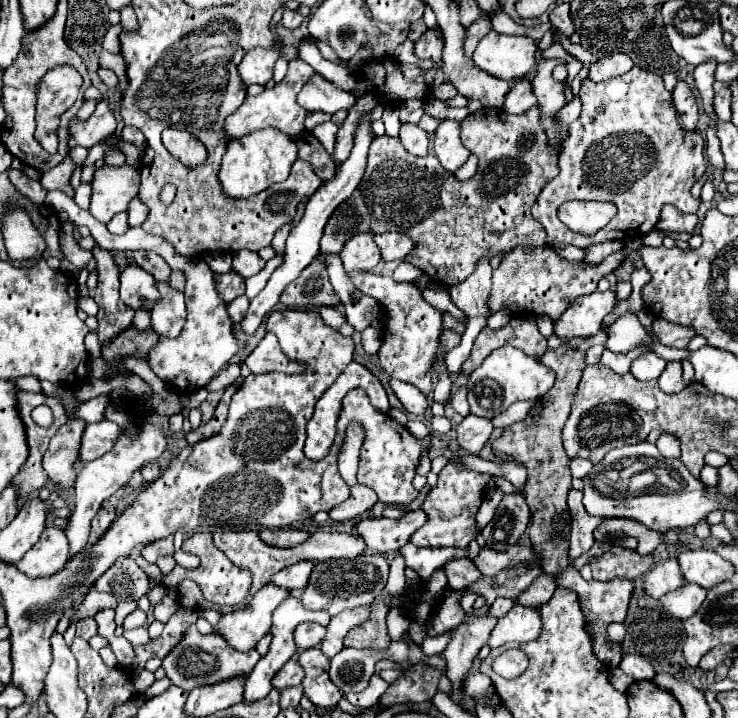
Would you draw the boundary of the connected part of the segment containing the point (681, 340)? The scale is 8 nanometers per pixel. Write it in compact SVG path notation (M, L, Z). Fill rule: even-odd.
M653 319L653 333L661 345L675 347L675 349L687 349L691 337L695 335L691 327L681 327L665 319Z

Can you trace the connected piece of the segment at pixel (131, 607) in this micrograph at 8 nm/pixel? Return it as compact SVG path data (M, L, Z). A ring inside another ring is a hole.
M125 601L118 603L118 606L115 609L116 625L121 626L126 616L136 609L138 609L137 601Z

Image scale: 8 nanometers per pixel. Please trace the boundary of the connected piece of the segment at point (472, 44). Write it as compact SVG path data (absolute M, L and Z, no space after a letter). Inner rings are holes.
M481 19L477 23L473 23L469 29L467 29L467 41L465 41L466 55L472 57L473 52L477 47L477 43L481 41L481 37L485 33L489 33L493 27L491 27L491 21L487 19Z

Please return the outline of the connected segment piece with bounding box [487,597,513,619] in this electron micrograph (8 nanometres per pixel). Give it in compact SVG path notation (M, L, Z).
M497 599L491 607L489 607L489 611L487 611L487 615L491 615L491 617L501 617L501 615L505 615L509 609L513 607L513 601L511 599Z

